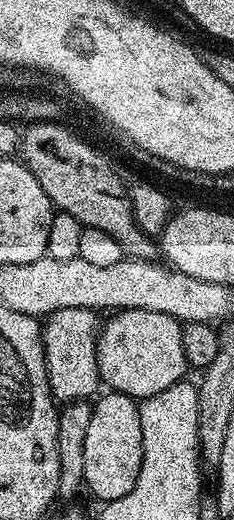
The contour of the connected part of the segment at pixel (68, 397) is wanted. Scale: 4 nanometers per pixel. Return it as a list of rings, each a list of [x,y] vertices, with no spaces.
[[[61,308],[57,312],[46,315],[42,323],[43,359],[47,365],[51,397],[56,403],[66,404],[87,400],[100,389],[101,379],[95,355],[95,344],[101,322],[100,319],[95,318],[98,317],[94,310]]]

